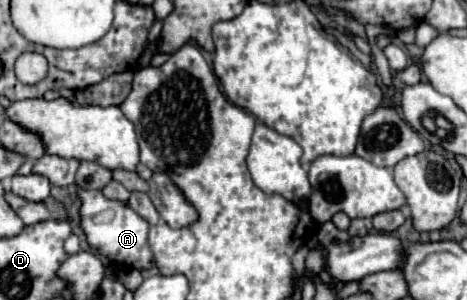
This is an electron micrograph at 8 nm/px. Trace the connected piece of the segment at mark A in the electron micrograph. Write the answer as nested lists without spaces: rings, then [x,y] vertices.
[[[78,186],[78,198],[80,198],[80,226],[92,250],[100,252],[102,256],[106,256],[108,260],[120,266],[128,266],[136,270],[150,270],[154,266],[154,256],[148,244],[150,224],[146,218],[136,214],[128,202],[106,198],[102,190],[86,190]]]

